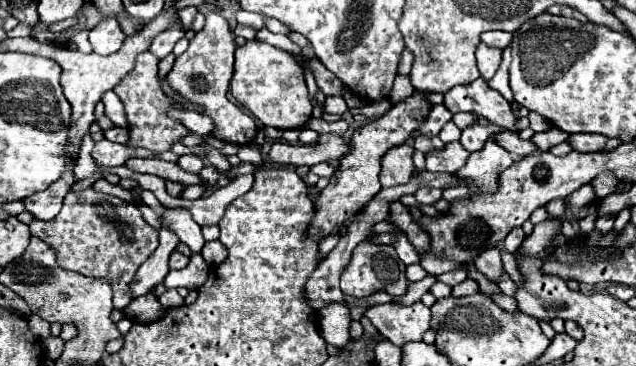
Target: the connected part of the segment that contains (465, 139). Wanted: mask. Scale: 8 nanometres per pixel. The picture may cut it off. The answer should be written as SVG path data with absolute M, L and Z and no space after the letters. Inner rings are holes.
M474 123L474 125L470 125L470 127L466 127L466 129L462 131L460 143L462 143L462 147L466 147L466 151L470 151L470 153L480 151L480 149L484 147L486 139L488 139L494 131L496 131L496 127L490 127L490 125L488 125L488 127L482 127L482 125Z

